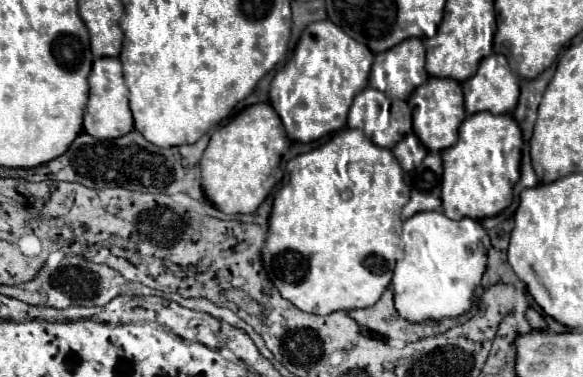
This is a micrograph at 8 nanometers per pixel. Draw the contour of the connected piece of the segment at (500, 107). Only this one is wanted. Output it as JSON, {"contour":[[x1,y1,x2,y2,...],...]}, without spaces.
{"contour":[[489,55,479,63,477,73,463,83,467,113,489,111,509,115,519,101,519,77,509,69,503,55]]}

